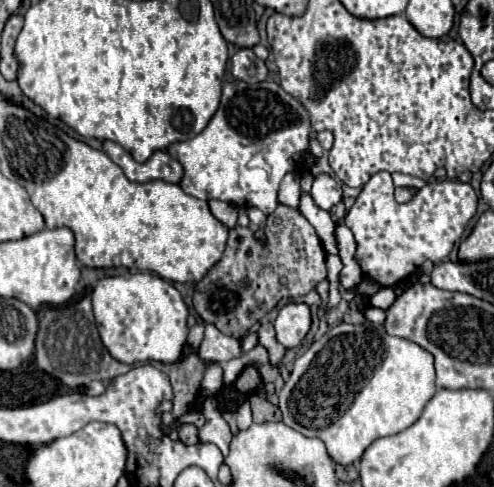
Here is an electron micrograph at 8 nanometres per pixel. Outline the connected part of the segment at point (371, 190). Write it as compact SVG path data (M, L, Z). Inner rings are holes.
M382 171L372 175L370 181L364 185L362 193L356 197L352 209L344 217L344 223L352 229L358 243L358 259L364 275L376 279L382 287L392 287L394 283L408 277L414 269L418 269L426 259L430 259L434 265L442 263L450 255L454 243L464 235L468 221L476 215L476 205L478 195L472 185L460 181L432 181L418 189L408 203L398 203L394 199L392 177L390 173Z

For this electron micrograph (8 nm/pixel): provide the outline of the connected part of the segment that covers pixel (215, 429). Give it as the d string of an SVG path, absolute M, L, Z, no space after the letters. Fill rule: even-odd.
M214 399L204 401L204 417L206 417L206 423L204 423L204 427L198 429L200 443L212 443L222 451L222 455L226 455L228 447L230 447L232 433L230 433L228 423L222 419L220 411L216 409Z

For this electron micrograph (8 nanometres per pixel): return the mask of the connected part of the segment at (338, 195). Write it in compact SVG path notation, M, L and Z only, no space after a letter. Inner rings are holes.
M318 175L318 177L314 177L310 195L312 195L314 203L320 209L330 211L336 203L340 203L340 199L342 199L342 187L340 187L340 183L334 177L330 177L330 175Z

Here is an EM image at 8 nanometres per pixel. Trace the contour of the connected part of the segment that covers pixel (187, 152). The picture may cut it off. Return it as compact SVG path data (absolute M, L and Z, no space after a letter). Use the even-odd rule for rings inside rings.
M232 81L224 83L220 107L210 119L208 127L188 141L172 143L168 153L172 157L176 155L184 167L180 187L188 195L204 201L220 199L234 205L254 205L264 215L270 215L278 207L276 189L280 179L290 171L306 171L318 163L318 159L308 149L310 133L310 115L306 113L306 107L298 99L290 97L290 93L286 93L278 83L262 81L258 85L246 85L244 81Z

